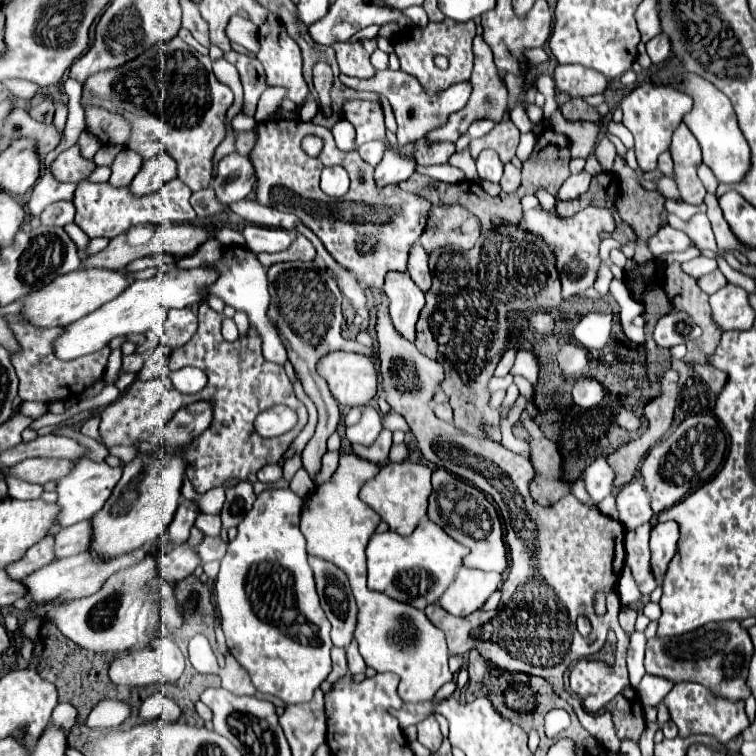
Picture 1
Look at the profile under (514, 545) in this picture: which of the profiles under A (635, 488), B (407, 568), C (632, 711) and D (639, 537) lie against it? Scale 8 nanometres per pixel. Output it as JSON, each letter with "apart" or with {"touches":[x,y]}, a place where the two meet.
{"A":{"touches":[623,524]},"B":{"touches":[430,604]},"C":{"touches":[614,723]},"D":{"touches":[624,539]}}

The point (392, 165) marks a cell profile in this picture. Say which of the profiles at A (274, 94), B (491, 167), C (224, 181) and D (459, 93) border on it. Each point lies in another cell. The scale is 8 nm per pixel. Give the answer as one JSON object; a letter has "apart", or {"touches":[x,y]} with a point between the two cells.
{"A":"apart","B":"apart","C":"apart","D":{"touches":[405,144]}}

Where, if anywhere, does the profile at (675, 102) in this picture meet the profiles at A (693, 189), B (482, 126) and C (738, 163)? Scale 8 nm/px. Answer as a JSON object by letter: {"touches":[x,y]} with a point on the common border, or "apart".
{"A":{"touches":[672,136]},"B":"apart","C":{"touches":[687,94]}}

